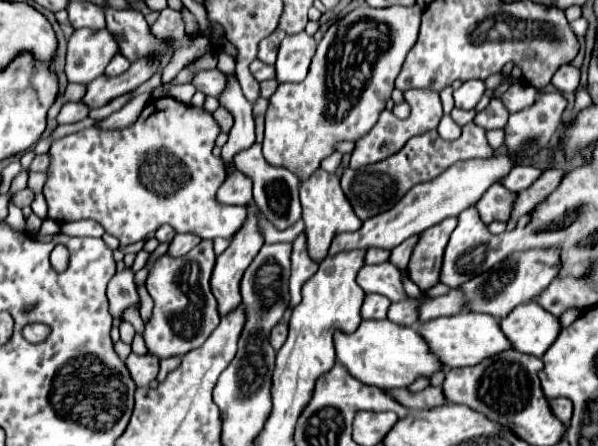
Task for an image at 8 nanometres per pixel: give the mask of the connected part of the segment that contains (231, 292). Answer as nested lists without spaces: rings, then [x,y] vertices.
[[[250,204],[248,206],[248,220],[246,224],[240,228],[240,232],[232,238],[230,246],[216,258],[216,266],[214,266],[214,272],[212,272],[212,280],[210,280],[210,286],[212,286],[212,294],[214,298],[218,300],[218,314],[220,316],[226,316],[230,314],[234,308],[238,308],[240,304],[240,280],[242,280],[242,272],[248,268],[250,260],[258,254],[258,250],[262,248],[264,240],[258,232],[258,226],[256,226],[256,206]]]

